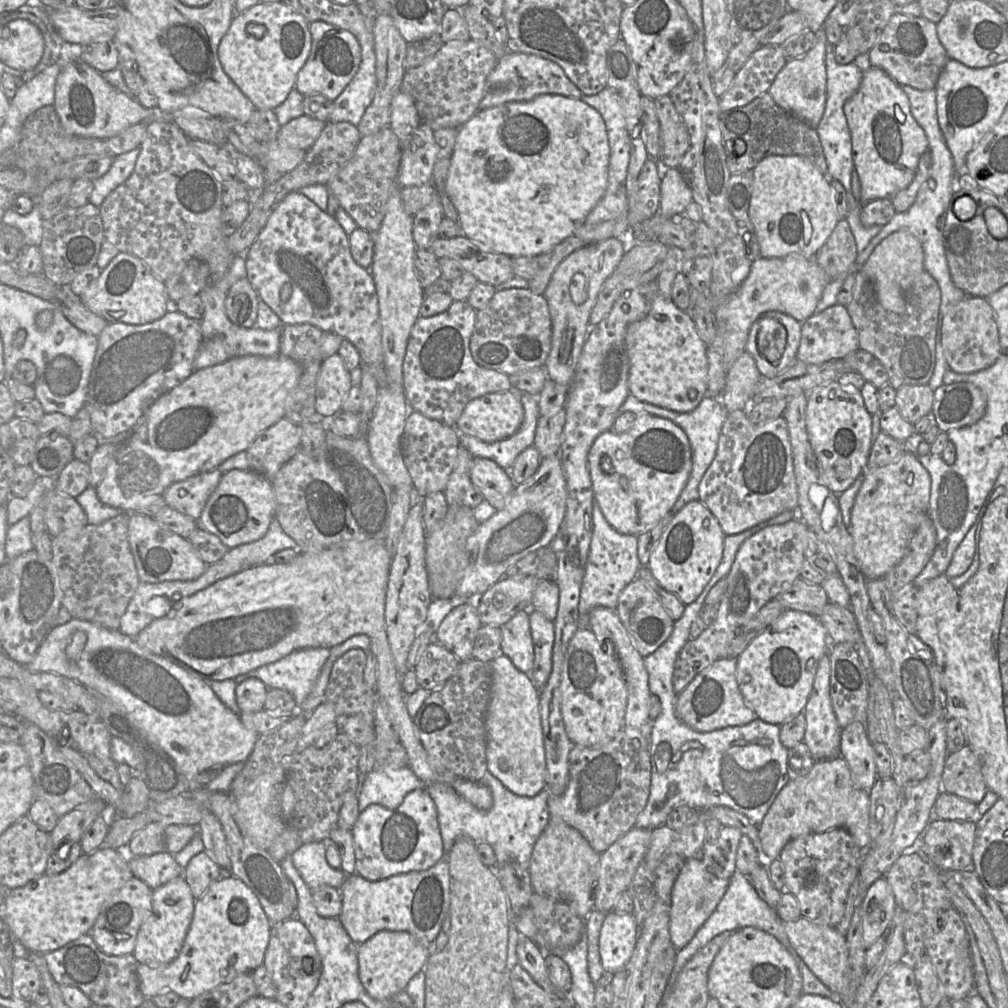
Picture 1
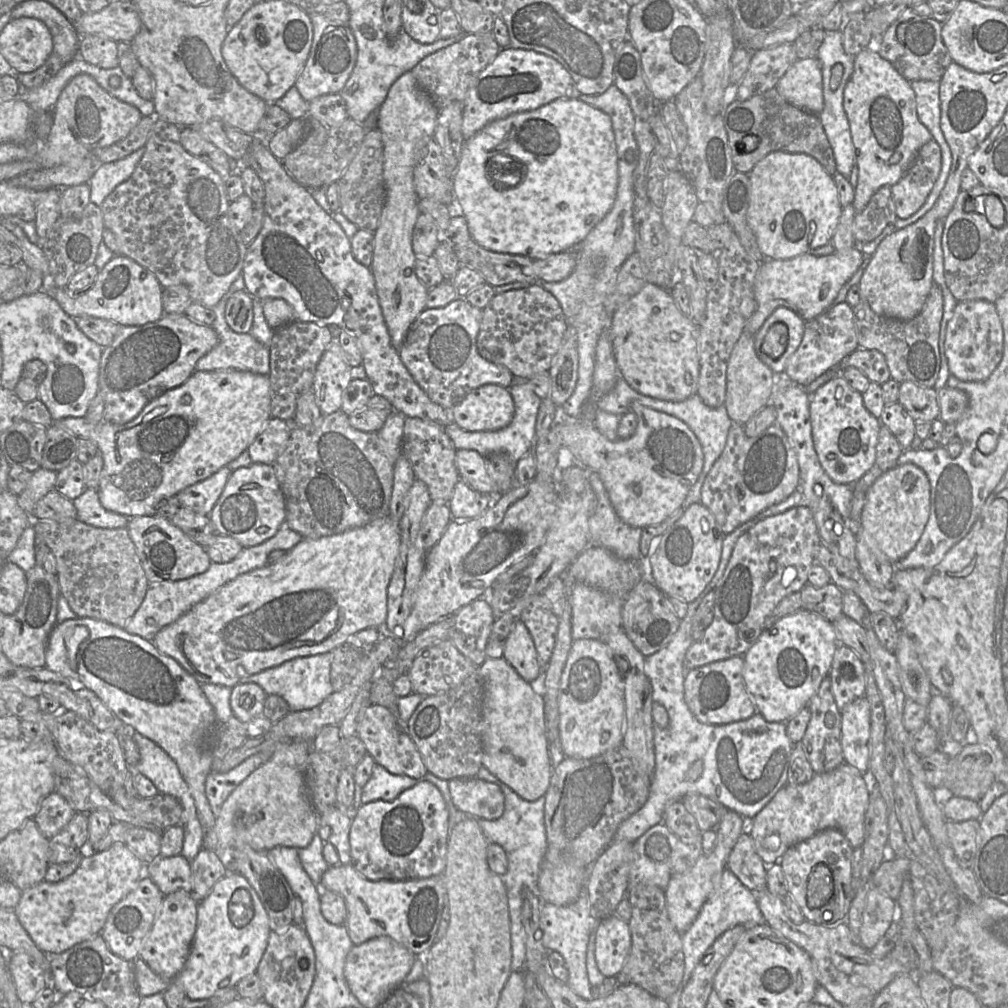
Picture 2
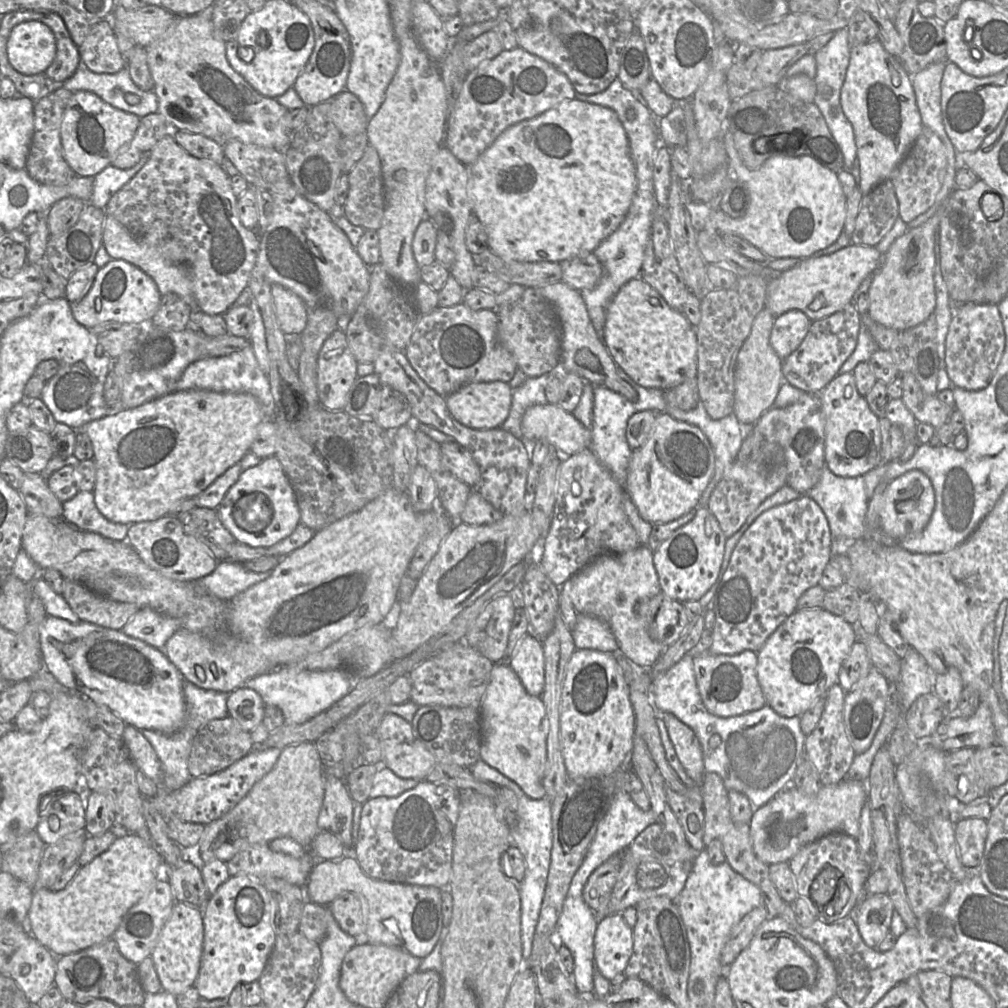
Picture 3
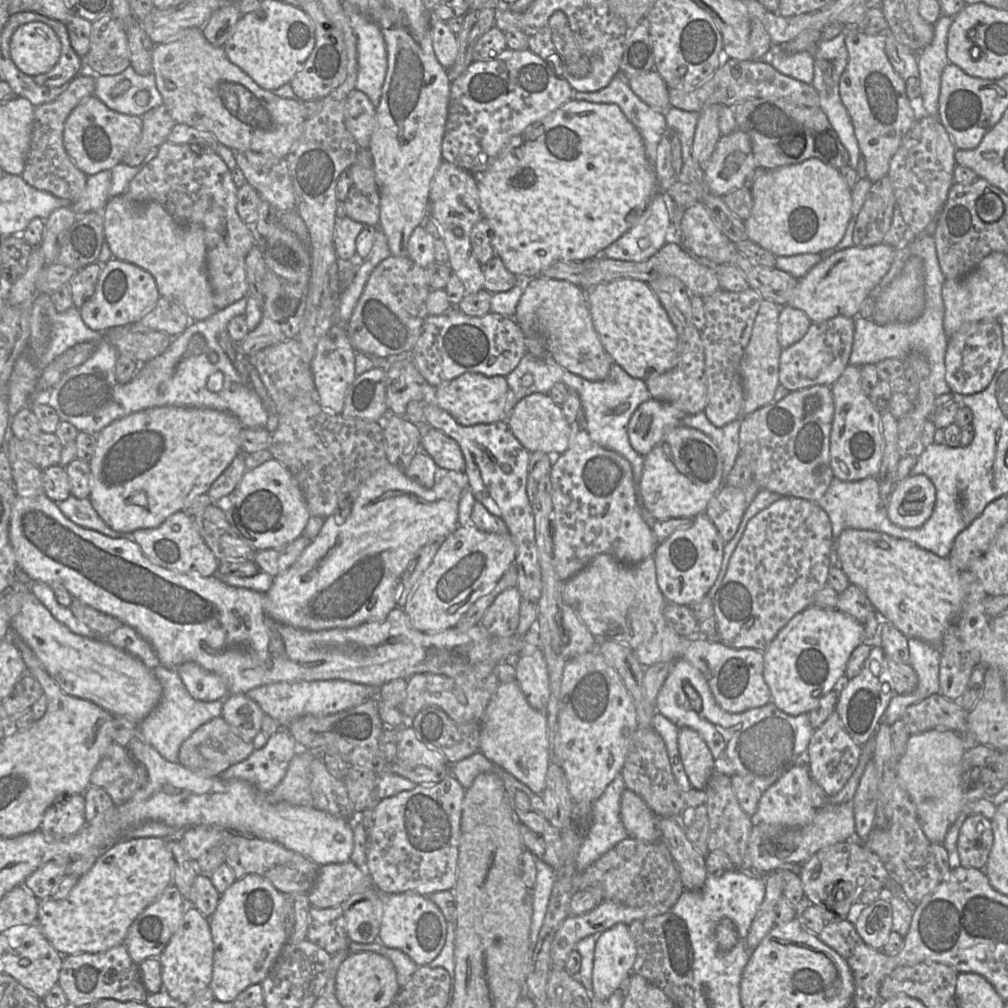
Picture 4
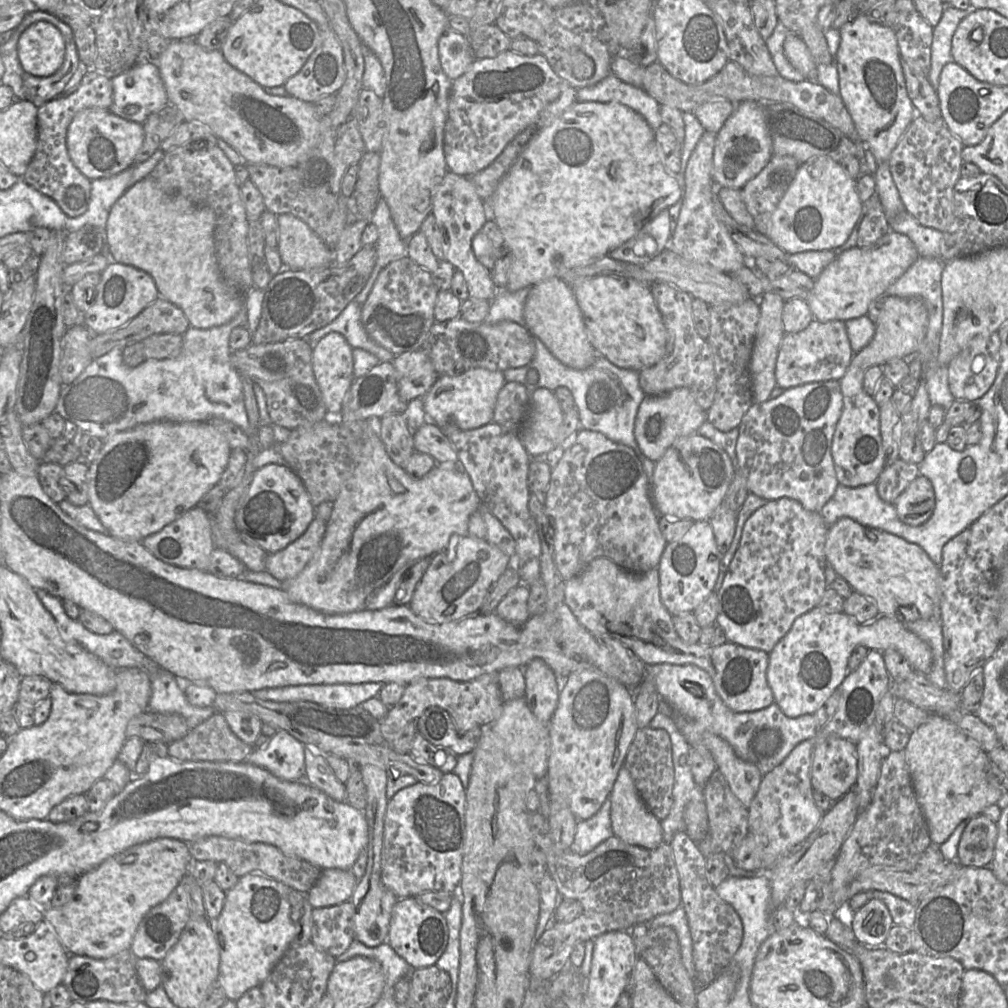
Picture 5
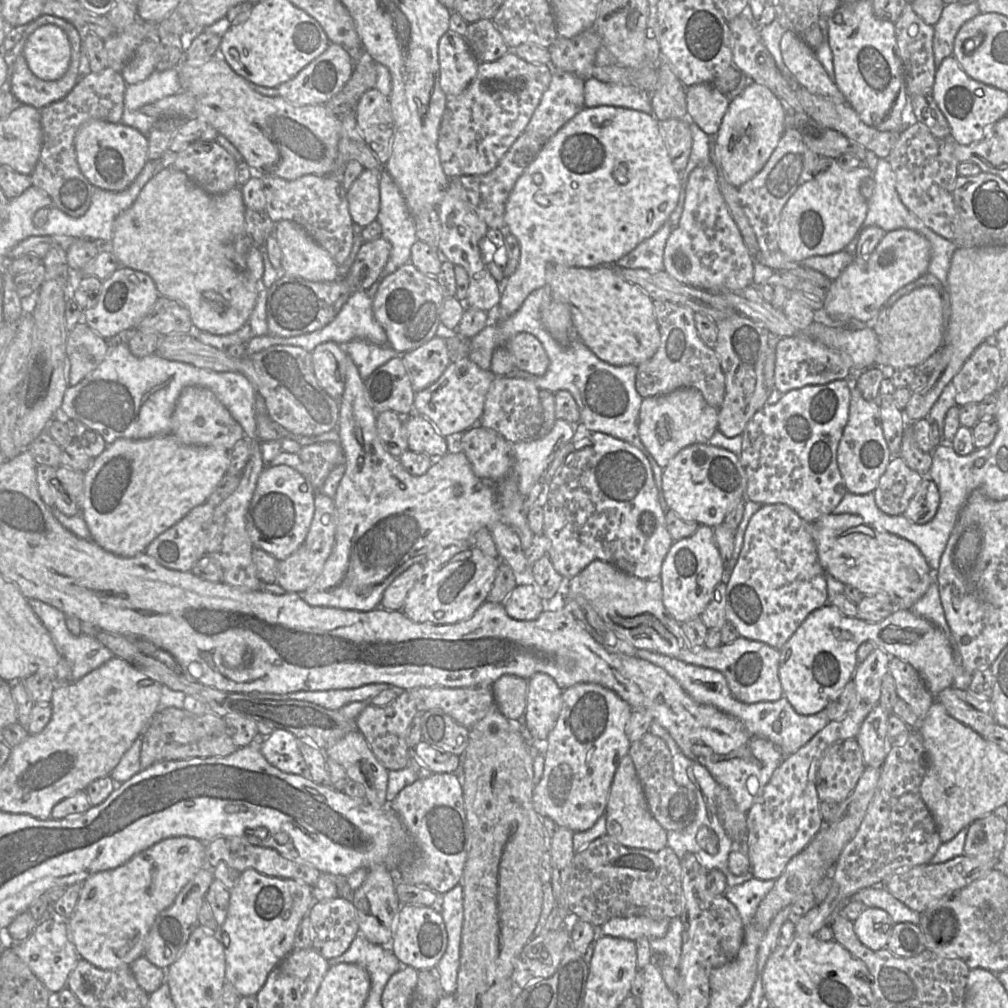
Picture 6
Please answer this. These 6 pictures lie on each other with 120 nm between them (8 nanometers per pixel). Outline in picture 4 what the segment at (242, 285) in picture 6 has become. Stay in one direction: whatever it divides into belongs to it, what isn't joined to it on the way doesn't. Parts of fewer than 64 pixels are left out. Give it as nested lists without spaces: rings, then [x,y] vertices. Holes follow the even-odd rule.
[[[124,193],[109,199],[103,211],[103,220],[105,240],[113,258],[148,271],[156,281],[160,296],[180,305],[191,321],[207,319],[217,311],[208,279],[205,234],[202,226],[179,223],[158,202],[135,201]]]

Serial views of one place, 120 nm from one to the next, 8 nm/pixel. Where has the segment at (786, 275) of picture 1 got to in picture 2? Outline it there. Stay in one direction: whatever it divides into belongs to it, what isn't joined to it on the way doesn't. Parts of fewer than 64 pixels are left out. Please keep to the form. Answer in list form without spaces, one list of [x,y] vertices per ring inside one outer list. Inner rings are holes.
[[[854,245],[848,250],[835,251],[825,256],[805,253],[789,259],[766,259],[760,262],[754,284],[757,308],[747,321],[745,331],[756,334],[780,306],[792,309],[804,321],[817,317],[834,304],[839,290],[858,270],[864,259],[864,254]]]

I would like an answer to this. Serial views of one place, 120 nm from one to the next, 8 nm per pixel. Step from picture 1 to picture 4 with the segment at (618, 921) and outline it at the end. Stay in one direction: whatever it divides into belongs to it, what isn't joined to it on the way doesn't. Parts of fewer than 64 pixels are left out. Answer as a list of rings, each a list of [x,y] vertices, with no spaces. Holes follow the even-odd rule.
[[[617,923],[600,933],[594,947],[591,995],[601,1002],[606,1002],[610,995],[619,988],[621,981],[632,973],[635,958],[636,944],[627,925]]]

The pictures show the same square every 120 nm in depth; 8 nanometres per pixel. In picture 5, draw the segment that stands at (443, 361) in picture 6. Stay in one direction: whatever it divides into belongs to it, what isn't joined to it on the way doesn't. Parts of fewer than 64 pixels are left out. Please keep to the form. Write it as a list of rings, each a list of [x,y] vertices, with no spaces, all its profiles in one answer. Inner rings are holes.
[[[422,348],[399,354],[392,363],[398,394],[407,403],[416,398],[422,399],[439,377]]]

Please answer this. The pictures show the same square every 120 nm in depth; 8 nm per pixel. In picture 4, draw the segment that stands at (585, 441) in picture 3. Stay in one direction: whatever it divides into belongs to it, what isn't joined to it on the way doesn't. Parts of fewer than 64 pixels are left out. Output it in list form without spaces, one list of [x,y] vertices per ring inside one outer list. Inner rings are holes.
[[[533,393],[516,403],[507,418],[507,423],[518,441],[530,452],[551,452],[562,454],[569,445],[573,432],[561,407],[556,404],[548,393]]]

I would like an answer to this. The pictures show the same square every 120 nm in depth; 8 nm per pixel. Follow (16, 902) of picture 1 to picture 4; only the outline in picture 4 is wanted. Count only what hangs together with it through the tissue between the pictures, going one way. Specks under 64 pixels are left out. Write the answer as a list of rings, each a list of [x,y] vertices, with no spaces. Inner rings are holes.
[[[158,837],[120,840],[107,848],[93,867],[79,878],[65,899],[40,900],[37,924],[54,948],[68,956],[103,952],[124,944],[136,917],[173,883],[175,861],[169,840]]]

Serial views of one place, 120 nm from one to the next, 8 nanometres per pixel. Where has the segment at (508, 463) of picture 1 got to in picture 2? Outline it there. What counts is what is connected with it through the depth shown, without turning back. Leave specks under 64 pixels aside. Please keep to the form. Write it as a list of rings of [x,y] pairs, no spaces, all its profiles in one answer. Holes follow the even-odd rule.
[[[517,379],[517,382],[513,383],[508,389],[515,405],[515,414],[511,423],[500,430],[475,432],[465,431],[455,423],[451,423],[445,427],[445,432],[452,440],[456,450],[475,450],[482,456],[504,452],[515,463],[526,454],[533,452],[536,441],[536,420],[541,398],[536,395],[528,381],[521,379]]]

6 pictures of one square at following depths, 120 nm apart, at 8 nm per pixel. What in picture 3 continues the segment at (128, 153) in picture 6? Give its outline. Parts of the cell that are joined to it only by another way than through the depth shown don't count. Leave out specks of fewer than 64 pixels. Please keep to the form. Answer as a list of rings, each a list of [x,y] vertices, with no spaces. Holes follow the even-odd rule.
[[[74,92],[66,106],[60,131],[65,160],[77,175],[94,177],[107,166],[112,165],[118,153],[134,137],[140,120],[141,118],[136,114],[114,108],[92,92]]]

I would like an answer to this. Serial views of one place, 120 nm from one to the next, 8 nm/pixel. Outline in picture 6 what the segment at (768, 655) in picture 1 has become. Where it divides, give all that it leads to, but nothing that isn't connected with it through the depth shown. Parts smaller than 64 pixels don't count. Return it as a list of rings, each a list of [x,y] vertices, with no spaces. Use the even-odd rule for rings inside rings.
[[[828,603],[811,612],[779,650],[779,679],[784,697],[793,709],[801,715],[813,715],[823,711],[852,679],[858,666],[857,649],[865,641],[872,641],[876,647],[884,650],[890,657],[897,657],[913,666],[934,697],[953,685],[952,648],[942,630],[934,623],[915,615],[912,610],[895,610],[882,621],[870,623],[858,617],[845,616],[836,606]]]

